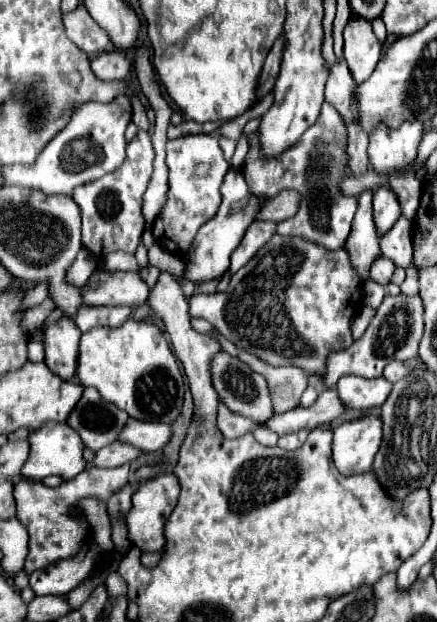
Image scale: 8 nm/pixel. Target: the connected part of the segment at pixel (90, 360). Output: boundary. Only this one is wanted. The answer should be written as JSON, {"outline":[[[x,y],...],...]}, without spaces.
{"outline":[[[129,318],[117,328],[91,328],[81,336],[79,344],[79,358],[77,358],[77,370],[75,378],[83,386],[93,386],[107,402],[115,402],[121,410],[125,410],[131,418],[139,420],[159,420],[159,422],[173,422],[183,406],[183,392],[185,392],[185,382],[183,376],[179,374],[177,360],[163,336],[163,332],[151,324],[151,322],[139,322]]]}

